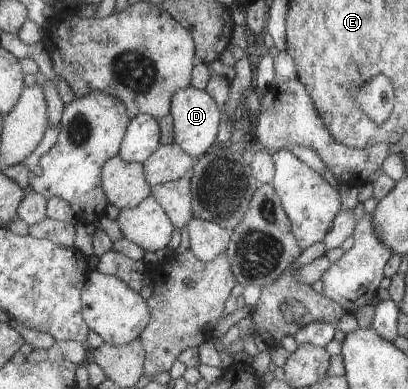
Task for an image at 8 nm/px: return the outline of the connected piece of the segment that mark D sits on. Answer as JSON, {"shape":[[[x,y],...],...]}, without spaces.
{"shape":[[[194,86],[177,90],[173,94],[169,114],[173,118],[173,135],[176,144],[181,146],[186,154],[194,155],[196,158],[208,153],[208,148],[216,142],[216,134],[220,132],[221,126],[220,108],[213,95],[206,89],[197,89]]]}

